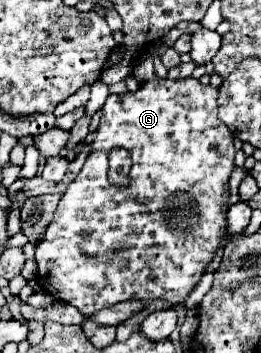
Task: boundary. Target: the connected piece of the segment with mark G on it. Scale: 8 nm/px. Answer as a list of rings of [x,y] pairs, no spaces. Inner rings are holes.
[[[152,77],[150,81],[142,83],[138,87],[138,91],[130,93],[120,93],[120,95],[110,95],[102,107],[102,117],[100,117],[100,125],[96,131],[96,137],[90,145],[90,153],[88,159],[82,167],[82,171],[76,175],[76,179],[70,183],[70,187],[66,189],[64,197],[58,203],[58,209],[54,213],[52,223],[48,225],[44,239],[36,245],[36,263],[38,263],[38,283],[42,285],[42,289],[46,293],[50,293],[52,297],[66,301],[70,305],[74,305],[76,309],[80,309],[80,313],[84,313],[86,317],[90,317],[92,313],[112,307],[120,301],[128,301],[128,299],[142,299],[146,305],[156,301],[156,299],[166,299],[172,303],[180,303],[194,287],[196,283],[202,279],[206,267],[210,265],[218,243],[222,239],[228,237],[226,231],[226,209],[228,209],[228,177],[234,169],[234,137],[230,133],[230,129],[218,119],[216,111],[216,101],[218,101],[218,89],[214,89],[212,85],[202,85],[198,79],[188,77],[188,79],[180,79],[180,81],[170,81],[170,79],[160,79],[160,77]],[[112,147],[124,147],[128,149],[130,157],[132,157],[132,169],[130,169],[130,187],[114,187],[108,181],[108,153]]]

